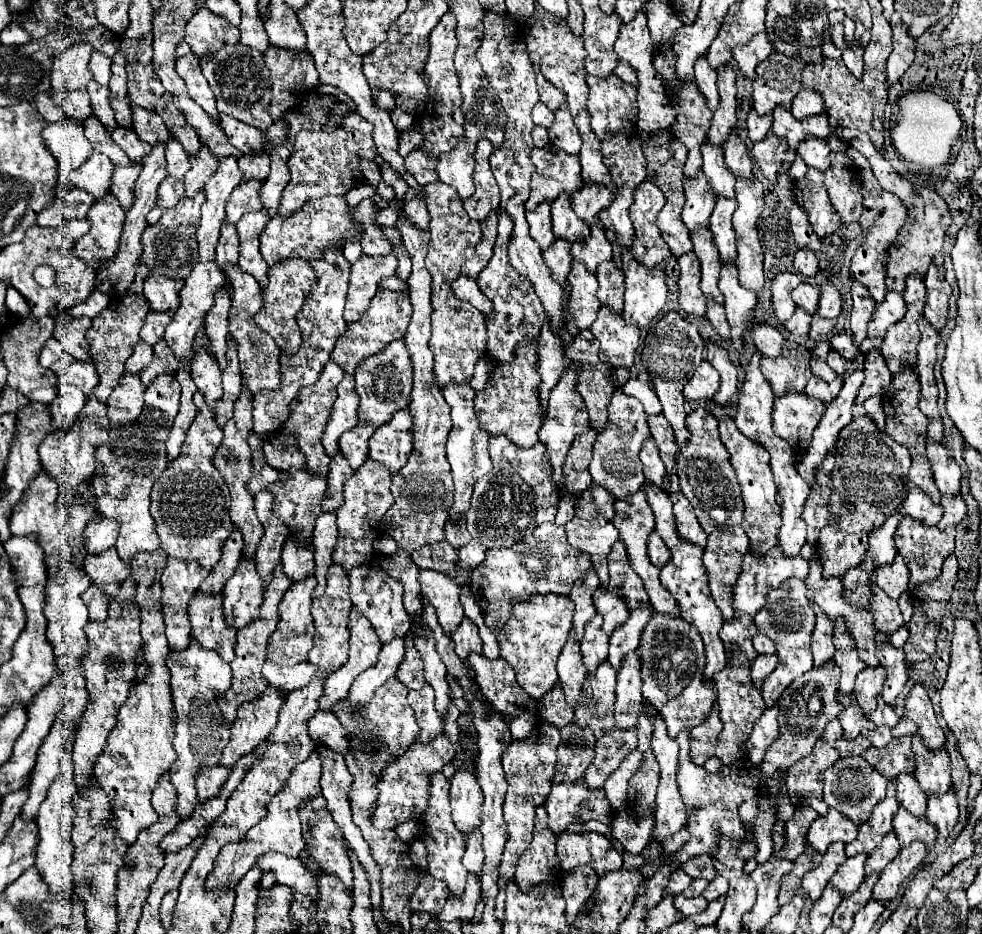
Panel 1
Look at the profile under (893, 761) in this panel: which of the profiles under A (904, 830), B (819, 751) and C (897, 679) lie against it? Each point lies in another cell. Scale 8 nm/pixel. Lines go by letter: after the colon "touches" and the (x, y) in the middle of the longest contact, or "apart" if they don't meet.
A: apart
B: apart
C: apart

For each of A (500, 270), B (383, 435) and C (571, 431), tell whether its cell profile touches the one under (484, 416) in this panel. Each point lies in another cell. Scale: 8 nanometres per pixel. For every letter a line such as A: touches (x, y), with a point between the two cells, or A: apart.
A: touches (514, 353)
B: apart
C: touches (539, 429)

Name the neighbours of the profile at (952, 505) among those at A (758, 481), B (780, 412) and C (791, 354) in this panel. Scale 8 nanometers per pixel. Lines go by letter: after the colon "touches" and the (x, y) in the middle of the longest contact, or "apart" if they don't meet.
A: apart
B: apart
C: apart

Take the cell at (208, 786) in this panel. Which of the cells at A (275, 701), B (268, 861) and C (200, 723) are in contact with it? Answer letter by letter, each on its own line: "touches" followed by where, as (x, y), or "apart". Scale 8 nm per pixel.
A: touches (225, 764)
B: apart
C: touches (195, 777)

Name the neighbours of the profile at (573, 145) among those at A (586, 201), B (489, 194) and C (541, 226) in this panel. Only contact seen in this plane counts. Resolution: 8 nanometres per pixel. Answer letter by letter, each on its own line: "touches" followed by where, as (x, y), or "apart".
A: apart
B: apart
C: apart

